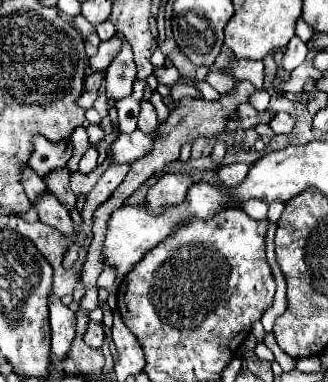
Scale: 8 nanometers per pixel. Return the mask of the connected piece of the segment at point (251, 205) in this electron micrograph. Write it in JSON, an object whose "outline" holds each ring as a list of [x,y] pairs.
{"outline":[[[251,199],[243,203],[243,211],[253,219],[267,219],[267,203],[261,199]]]}

